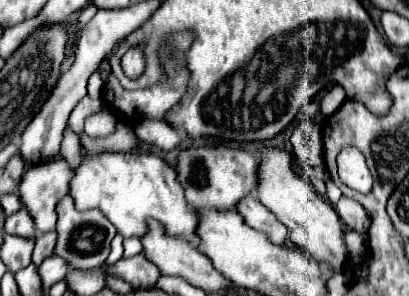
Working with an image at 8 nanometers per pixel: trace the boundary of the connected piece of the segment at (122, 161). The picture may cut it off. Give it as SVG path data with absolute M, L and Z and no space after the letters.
M82 144L80 150L82 162L72 168L74 176L70 180L70 196L78 210L100 208L124 238L140 238L146 232L146 220L154 218L166 228L166 232L196 240L196 210L188 208L174 168L162 158L142 152L100 152L90 156Z

